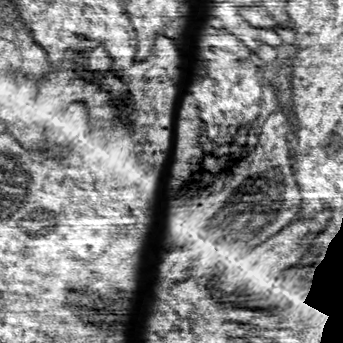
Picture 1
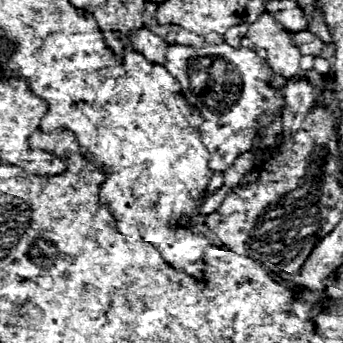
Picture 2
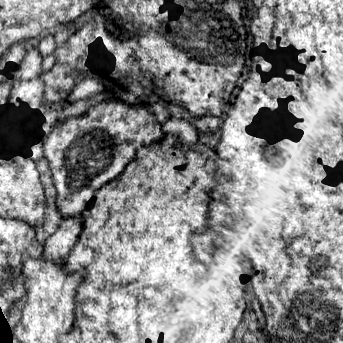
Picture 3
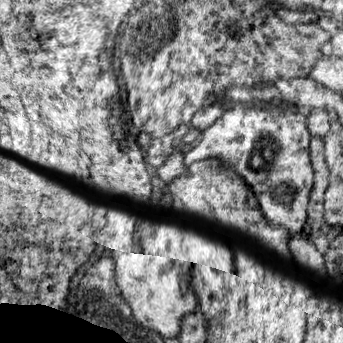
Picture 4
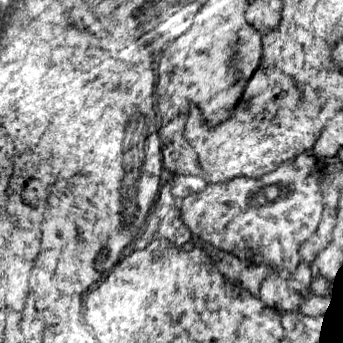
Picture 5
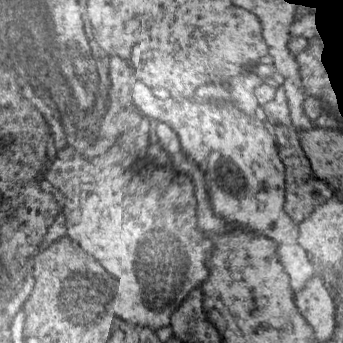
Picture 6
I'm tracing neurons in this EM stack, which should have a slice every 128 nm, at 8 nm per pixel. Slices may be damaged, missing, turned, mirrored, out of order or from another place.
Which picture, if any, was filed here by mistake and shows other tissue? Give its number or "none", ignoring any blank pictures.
none

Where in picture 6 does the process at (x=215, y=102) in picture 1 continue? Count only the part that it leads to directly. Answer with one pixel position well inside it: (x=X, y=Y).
(x=242, y=158)

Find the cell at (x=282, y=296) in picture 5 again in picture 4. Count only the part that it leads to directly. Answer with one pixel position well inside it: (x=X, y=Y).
(x=303, y=93)

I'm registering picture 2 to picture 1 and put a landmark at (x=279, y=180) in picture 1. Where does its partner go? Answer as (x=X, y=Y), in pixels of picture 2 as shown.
(x=311, y=197)

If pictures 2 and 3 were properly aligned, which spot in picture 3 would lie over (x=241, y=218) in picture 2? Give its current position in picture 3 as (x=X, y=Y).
(x=205, y=84)

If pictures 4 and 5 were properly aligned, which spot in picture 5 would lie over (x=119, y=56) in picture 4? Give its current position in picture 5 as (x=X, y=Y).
(x=89, y=293)

